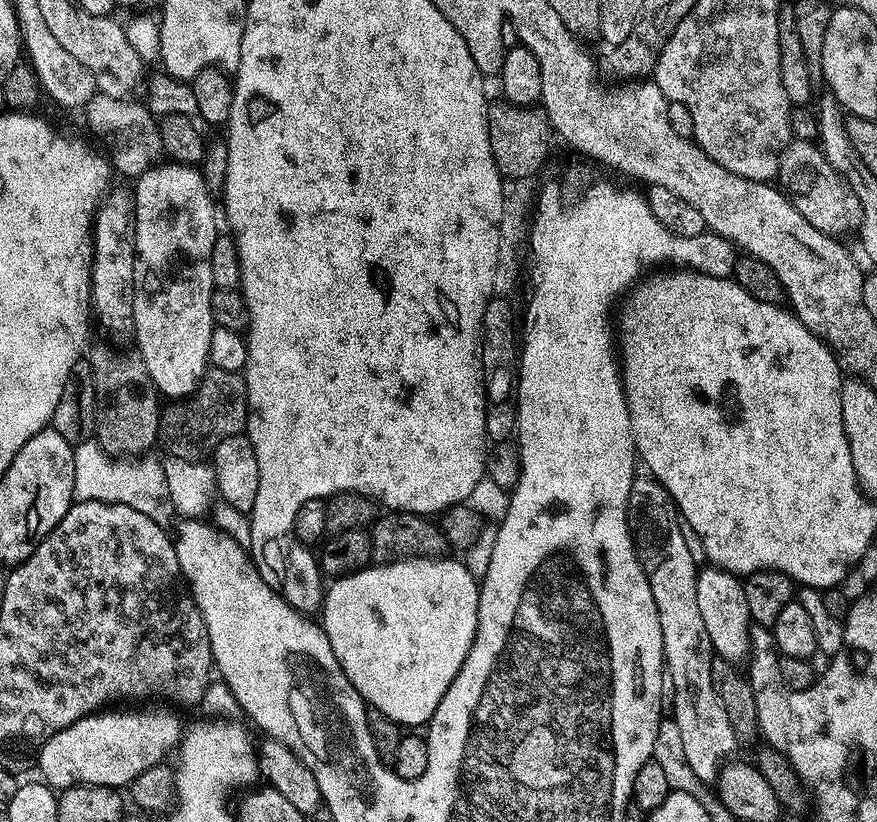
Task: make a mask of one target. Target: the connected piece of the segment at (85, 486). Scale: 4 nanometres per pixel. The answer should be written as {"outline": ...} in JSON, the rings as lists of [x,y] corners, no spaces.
{"outline":[[[85,438],[75,445],[72,495],[76,500],[130,506],[138,510],[138,514],[146,514],[146,518],[165,526],[171,525],[172,516],[177,515],[166,484],[164,465],[159,459],[156,461],[152,454],[144,454],[139,458],[117,458],[111,456],[94,438]]]}

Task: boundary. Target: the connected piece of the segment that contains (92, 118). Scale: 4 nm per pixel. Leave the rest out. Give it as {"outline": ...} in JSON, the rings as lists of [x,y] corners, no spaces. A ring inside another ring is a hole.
{"outline":[[[97,94],[82,112],[88,119],[89,130],[94,135],[101,136],[112,147],[111,167],[119,175],[121,172],[129,178],[141,176],[146,169],[153,167],[161,159],[164,150],[157,117],[153,116],[143,103],[135,104],[132,100],[134,99]]]}

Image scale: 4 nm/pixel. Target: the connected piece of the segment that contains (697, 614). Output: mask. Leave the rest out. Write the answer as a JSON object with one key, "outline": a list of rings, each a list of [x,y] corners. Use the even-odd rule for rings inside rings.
{"outline":[[[651,474],[637,475],[632,482],[628,529],[632,531],[636,558],[648,576],[658,606],[670,700],[672,696],[670,716],[676,720],[682,733],[683,751],[694,774],[700,781],[715,781],[722,763],[733,755],[738,729],[730,726],[726,706],[722,706],[712,681],[714,641],[706,630],[706,622],[702,622],[702,610],[698,606],[698,562],[690,558],[679,508],[672,501],[671,494]]]}

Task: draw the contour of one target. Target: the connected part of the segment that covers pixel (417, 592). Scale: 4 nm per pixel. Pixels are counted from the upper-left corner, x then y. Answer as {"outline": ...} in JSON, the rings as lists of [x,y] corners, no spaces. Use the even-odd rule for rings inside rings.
{"outline":[[[448,559],[373,563],[349,576],[335,577],[327,585],[322,601],[322,627],[346,678],[368,708],[382,710],[386,718],[401,726],[427,725],[434,710],[438,710],[438,702],[442,702],[442,694],[446,694],[458,670],[462,670],[462,662],[466,662],[466,654],[474,642],[480,585],[459,559]]]}

